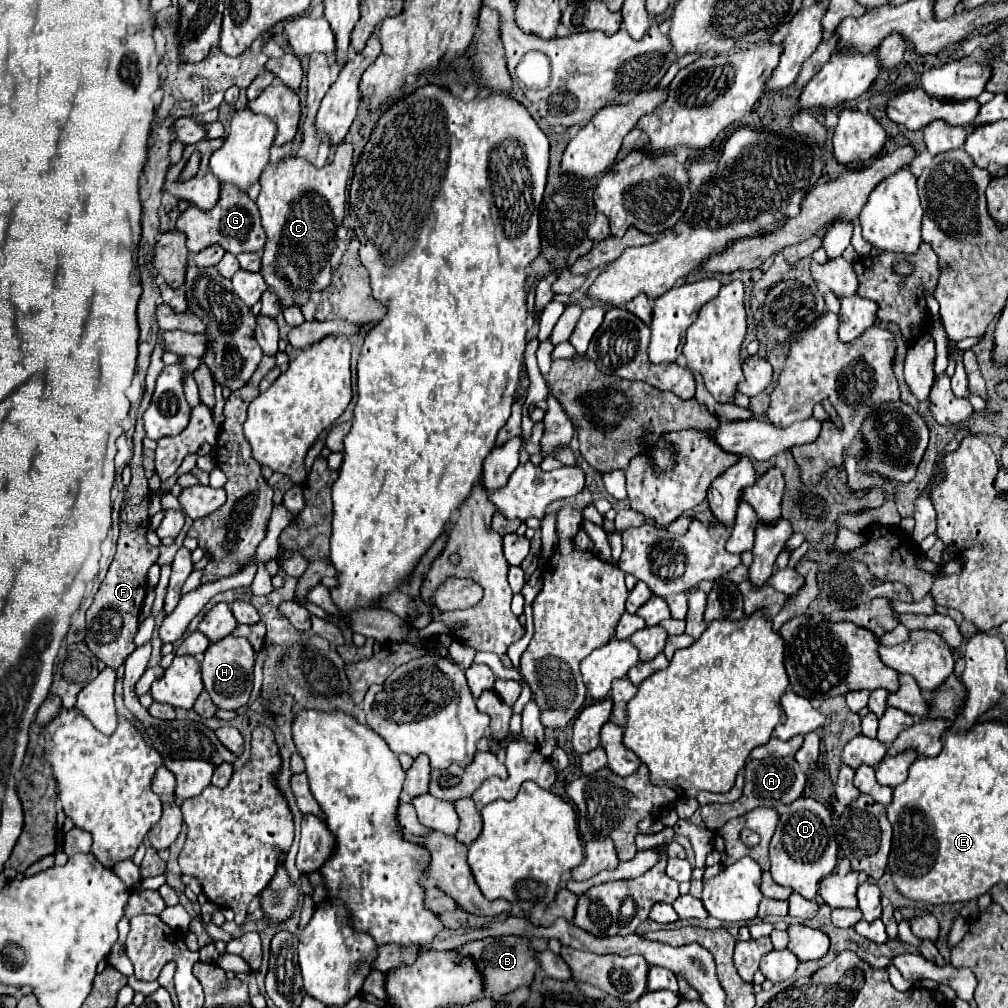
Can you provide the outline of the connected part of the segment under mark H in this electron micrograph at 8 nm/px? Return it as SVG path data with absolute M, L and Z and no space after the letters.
M228 635L216 643L210 643L200 661L200 669L202 669L204 689L208 691L212 703L218 709L236 711L238 707L248 703L252 691L252 667L254 667L254 649L246 639Z

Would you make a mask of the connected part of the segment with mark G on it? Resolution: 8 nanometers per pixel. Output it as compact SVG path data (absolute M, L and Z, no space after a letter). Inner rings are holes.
M232 183L222 185L222 195L220 195L220 201L216 203L214 209L202 211L196 205L190 205L178 217L176 229L186 233L186 237L188 237L186 247L190 249L190 253L198 253L210 245L220 245L224 251L228 251L232 255L238 255L244 251L256 253L256 251L262 251L262 247L266 243L266 233L262 229L256 203L240 187L236 187Z

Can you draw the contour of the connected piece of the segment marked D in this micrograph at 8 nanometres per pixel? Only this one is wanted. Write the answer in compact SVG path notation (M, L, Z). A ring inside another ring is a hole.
M800 797L788 805L784 815L780 815L776 833L770 841L770 875L778 885L798 891L804 899L814 899L818 893L818 883L836 867L836 853L838 843L830 811L810 797Z

